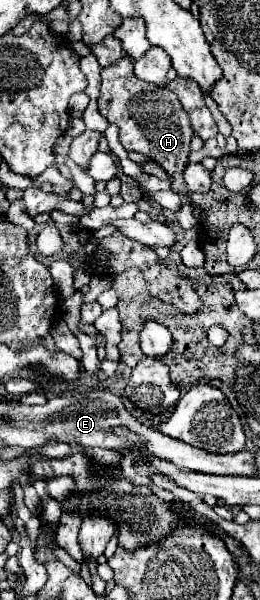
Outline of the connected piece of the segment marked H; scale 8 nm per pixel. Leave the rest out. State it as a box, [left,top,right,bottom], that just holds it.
[98,57,192,203]

